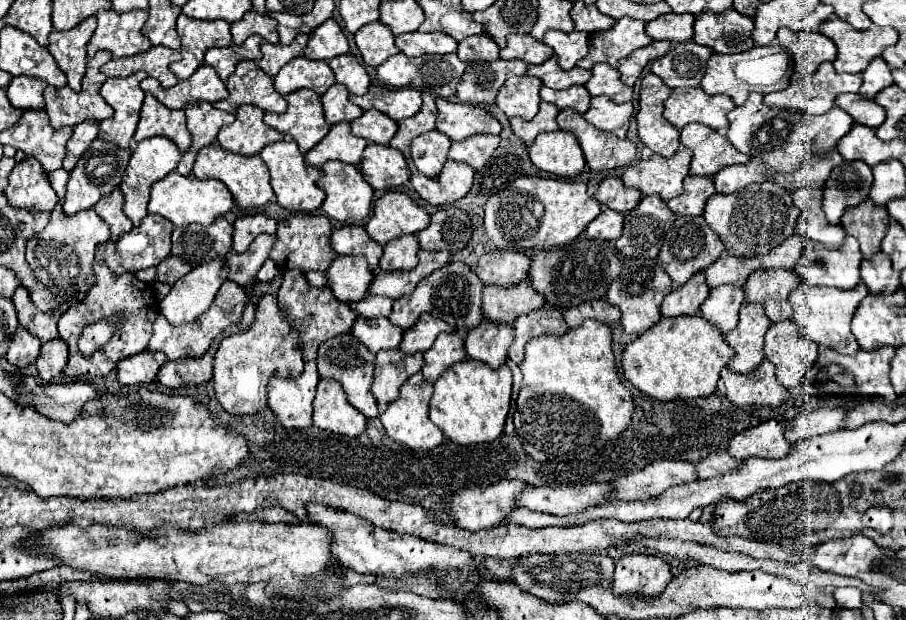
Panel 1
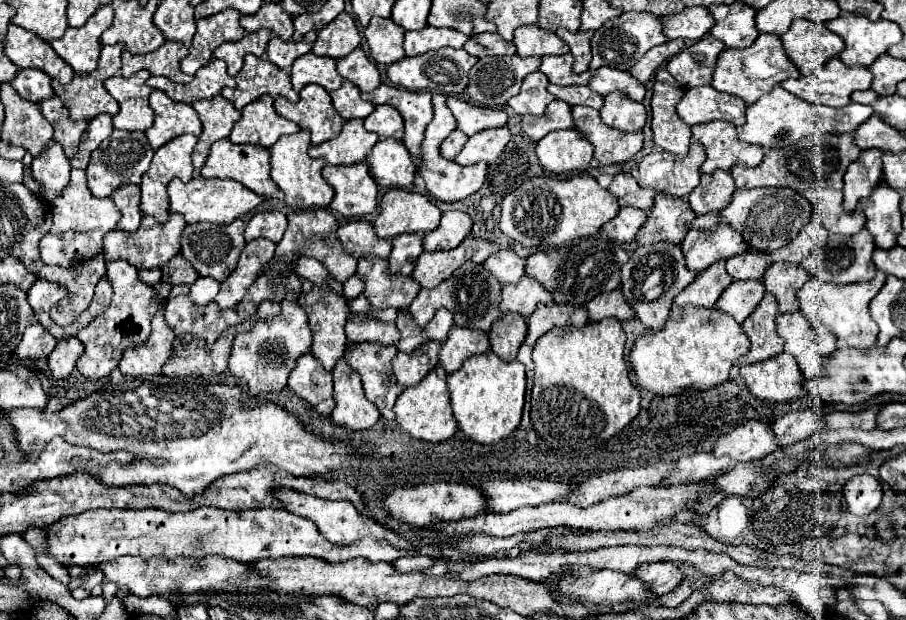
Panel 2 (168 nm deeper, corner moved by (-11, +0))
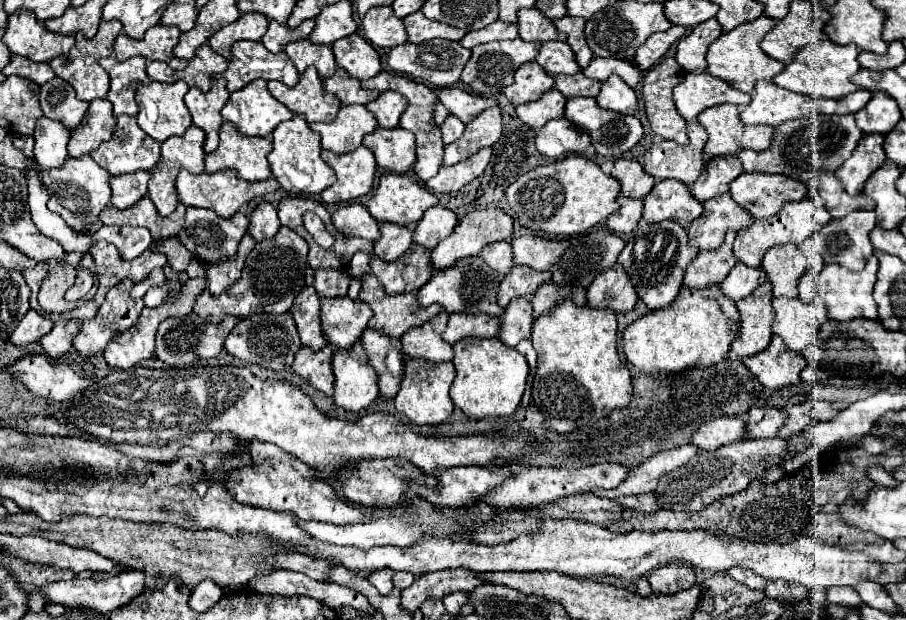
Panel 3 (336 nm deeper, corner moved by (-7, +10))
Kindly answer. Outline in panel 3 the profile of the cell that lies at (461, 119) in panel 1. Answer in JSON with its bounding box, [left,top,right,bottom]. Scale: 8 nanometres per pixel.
[435,86,497,124]

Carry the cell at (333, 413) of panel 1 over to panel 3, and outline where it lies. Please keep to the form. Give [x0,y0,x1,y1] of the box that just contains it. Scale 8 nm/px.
[335,342,377,412]

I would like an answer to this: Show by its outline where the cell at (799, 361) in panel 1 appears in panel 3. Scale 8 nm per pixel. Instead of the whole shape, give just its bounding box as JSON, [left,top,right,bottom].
[771,298,829,354]

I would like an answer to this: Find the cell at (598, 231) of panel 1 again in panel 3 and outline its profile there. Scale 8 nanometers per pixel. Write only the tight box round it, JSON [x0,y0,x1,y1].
[605,196,643,234]

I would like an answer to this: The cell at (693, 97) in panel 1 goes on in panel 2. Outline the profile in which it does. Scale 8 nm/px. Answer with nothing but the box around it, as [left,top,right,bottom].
[677,86,745,128]

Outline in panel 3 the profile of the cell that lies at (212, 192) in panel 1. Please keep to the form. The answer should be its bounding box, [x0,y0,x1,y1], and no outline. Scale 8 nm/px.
[177,170,279,218]

